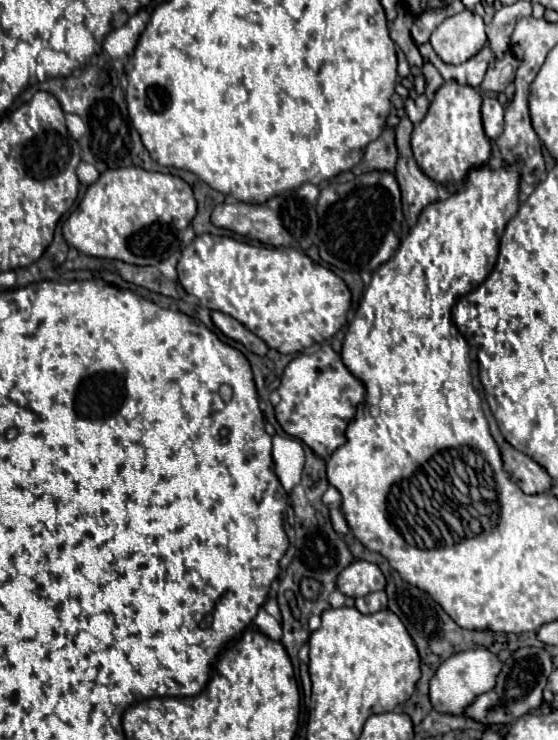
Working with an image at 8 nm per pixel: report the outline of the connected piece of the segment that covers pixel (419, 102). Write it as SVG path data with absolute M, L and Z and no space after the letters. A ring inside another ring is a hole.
M427 96L409 98L409 100L405 102L405 112L407 112L407 116L411 118L413 124L417 124L417 122L421 122L421 120L425 118L427 108L429 108L429 100L427 100Z

